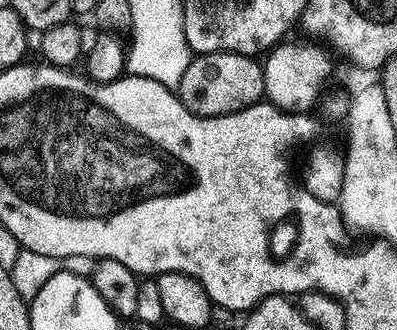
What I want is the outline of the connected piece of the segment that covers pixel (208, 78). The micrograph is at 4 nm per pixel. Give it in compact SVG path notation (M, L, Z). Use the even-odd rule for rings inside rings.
M233 52L197 55L186 66L186 74L182 74L178 95L195 116L225 116L241 112L265 99L263 63Z

